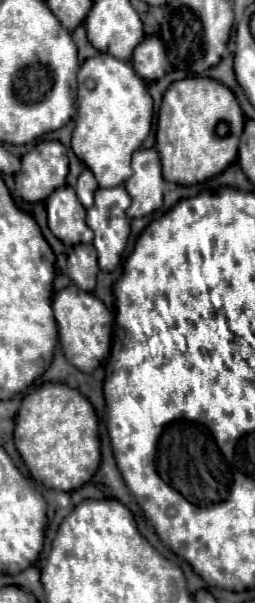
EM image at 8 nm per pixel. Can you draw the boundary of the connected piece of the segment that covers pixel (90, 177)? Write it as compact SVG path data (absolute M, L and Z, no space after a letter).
M84 170L78 178L78 186L76 186L76 194L78 200L84 204L84 208L90 208L94 204L94 192L98 190L98 182L94 178L94 174L90 170Z

